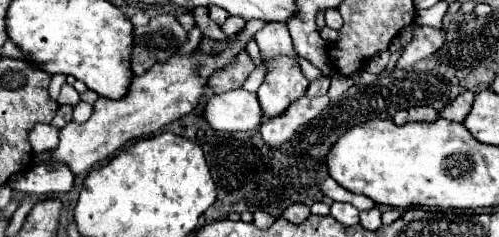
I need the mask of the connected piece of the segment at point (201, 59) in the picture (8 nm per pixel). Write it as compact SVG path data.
M249 20L245 30L241 32L241 38L233 46L229 46L225 52L221 52L219 56L205 56L205 54L195 50L193 54L173 56L171 60L167 60L163 64L155 64L143 76L135 76L129 84L127 94L119 100L111 100L111 98L101 96L93 104L91 118L85 124L69 122L59 132L59 146L55 150L39 154L35 162L37 164L49 164L49 166L51 164L67 164L71 168L71 172L75 176L79 176L79 174L91 170L95 164L111 158L131 138L143 138L143 136L159 132L163 126L167 126L169 122L189 114L197 106L197 102L203 94L203 88L207 84L207 78L215 70L231 64L235 54L245 50L245 44L249 42L249 38L257 30L261 30L265 24L269 24L269 22Z

